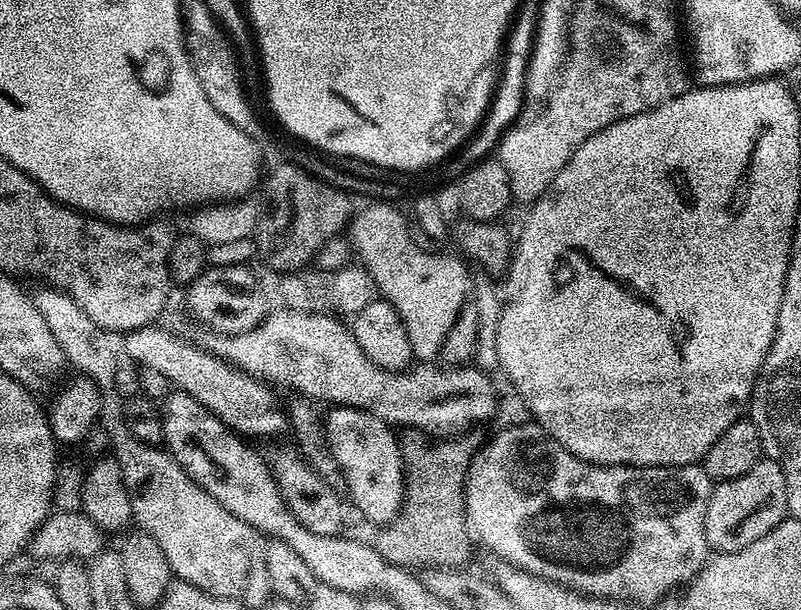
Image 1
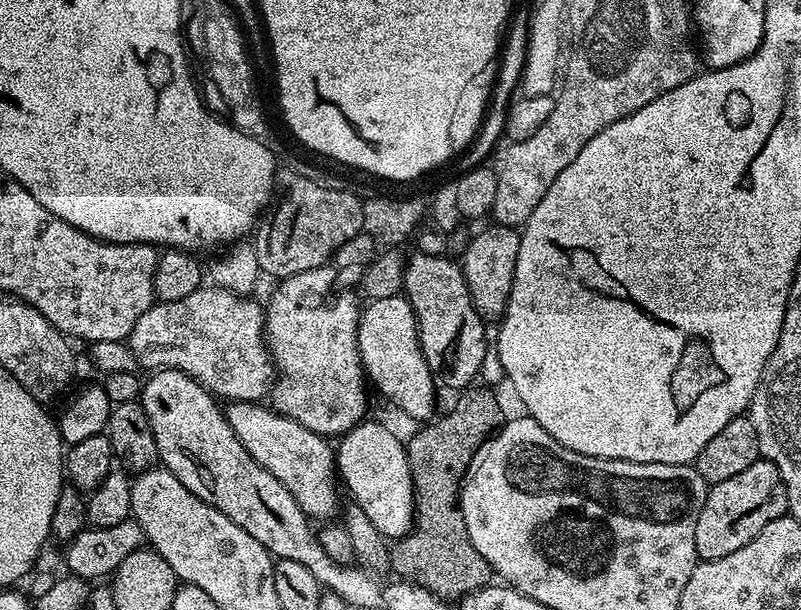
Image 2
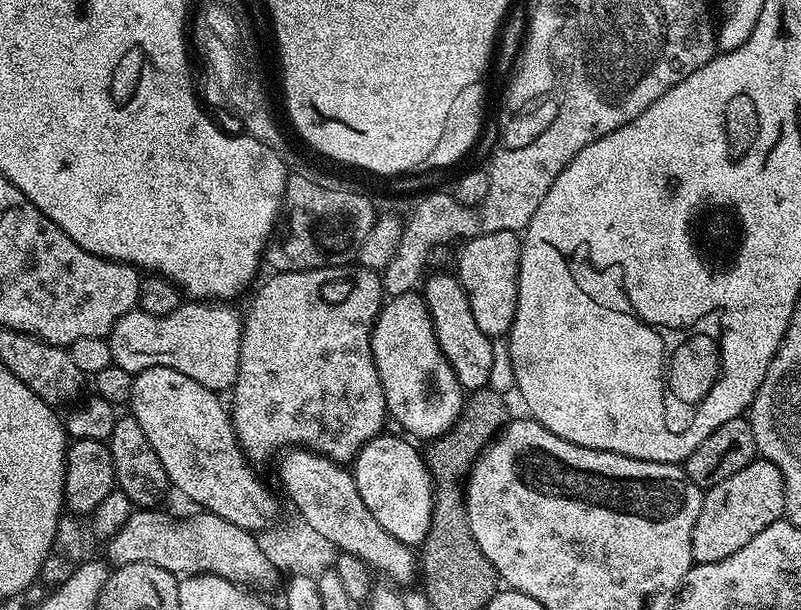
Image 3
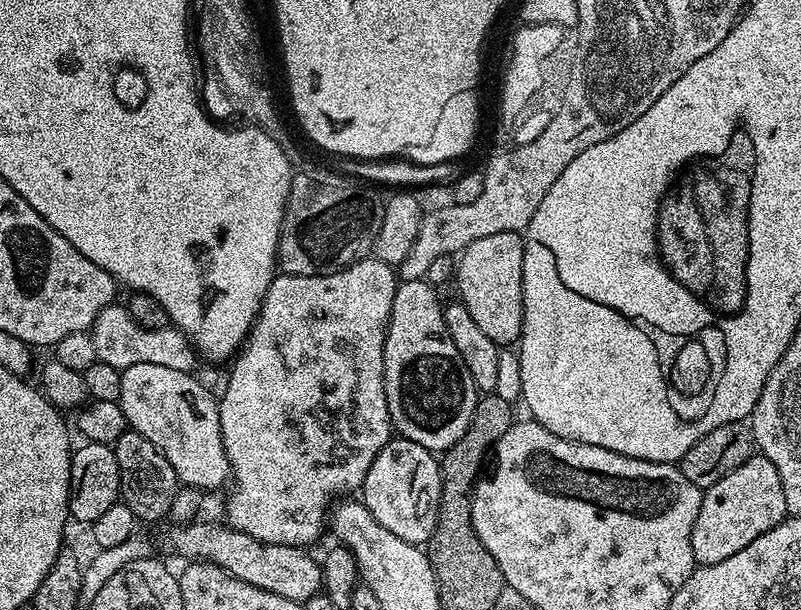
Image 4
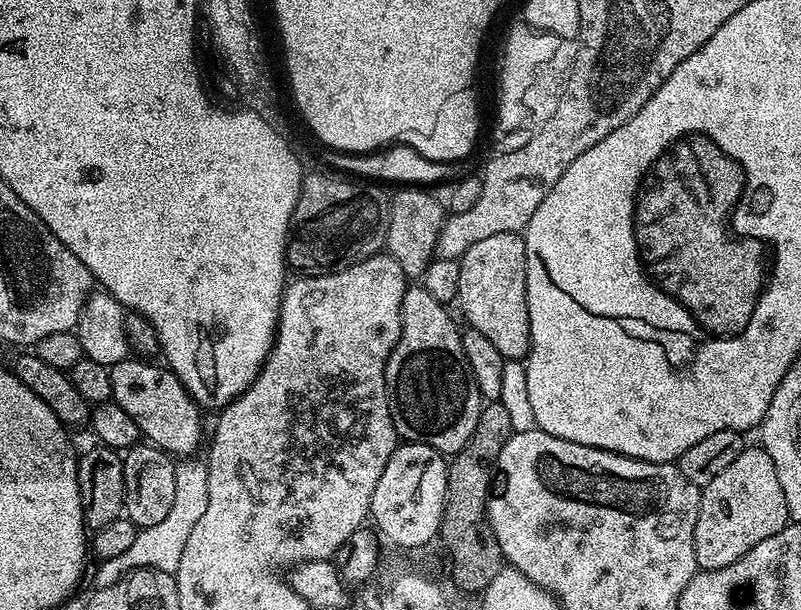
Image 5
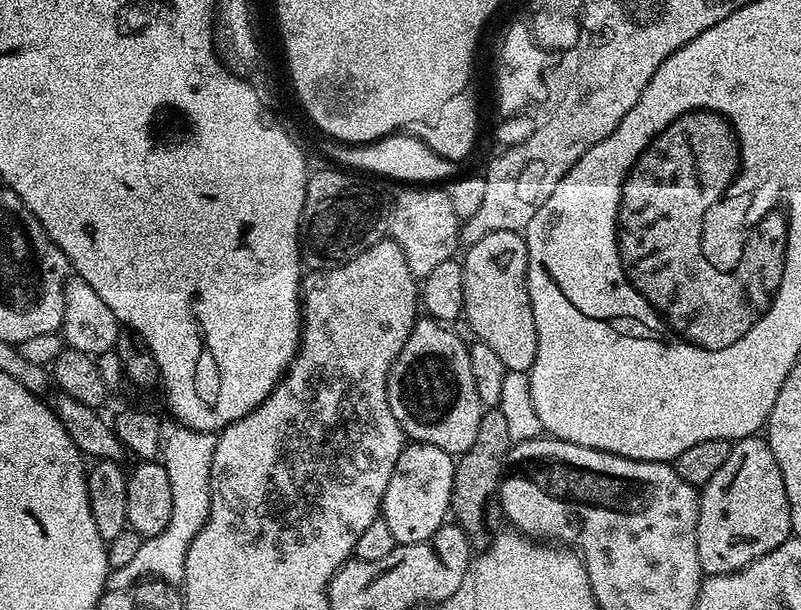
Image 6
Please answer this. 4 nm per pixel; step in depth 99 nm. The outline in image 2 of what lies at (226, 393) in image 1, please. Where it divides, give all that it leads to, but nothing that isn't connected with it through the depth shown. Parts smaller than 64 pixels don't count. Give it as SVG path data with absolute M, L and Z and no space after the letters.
M233 400L223 409L223 413L234 434L238 434L238 442L246 446L250 458L254 458L258 466L270 470L270 474L274 474L274 478L278 478L278 482L294 494L294 502L298 502L309 521L328 522L335 517L332 515L336 511L336 515L341 511L336 453L325 437L314 430L306 430L306 426L294 422L294 418L283 416L264 402Z

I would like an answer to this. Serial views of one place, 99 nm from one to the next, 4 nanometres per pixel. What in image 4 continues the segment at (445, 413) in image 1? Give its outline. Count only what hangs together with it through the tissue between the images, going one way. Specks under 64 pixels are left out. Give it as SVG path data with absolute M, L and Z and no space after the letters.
M114 302L98 314L90 329L97 360L106 362L106 366L118 369L138 366L138 362L154 362L157 366L170 366L170 370L192 372L195 369L198 353L192 347L192 341L174 327L162 330L146 330L134 322L134 318L123 303Z

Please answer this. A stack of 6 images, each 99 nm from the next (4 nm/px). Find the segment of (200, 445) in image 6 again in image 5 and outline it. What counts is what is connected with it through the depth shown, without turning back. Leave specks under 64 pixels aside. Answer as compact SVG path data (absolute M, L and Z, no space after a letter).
M184 458L176 465L176 473L174 474L174 506L170 506L170 514L166 514L166 518L162 518L162 522L158 522L158 526L150 526L149 528L141 528L136 533L134 543L126 549L126 554L118 554L109 560L101 560L95 566L96 568L96 588L105 588L114 582L118 582L124 576L128 575L133 568L153 568L154 570L162 570L163 572L175 573L178 570L178 561L182 559L182 550L186 547L186 538L190 538L190 533L194 531L194 525L198 523L198 518L202 518L202 514L206 514L206 506L208 505L208 465L203 459L188 460L192 458Z

